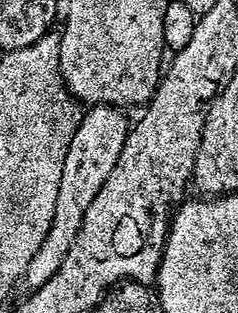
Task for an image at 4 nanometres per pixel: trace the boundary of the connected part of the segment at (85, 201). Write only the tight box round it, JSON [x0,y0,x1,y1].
[24,105,128,289]

